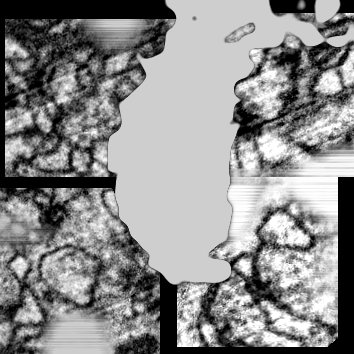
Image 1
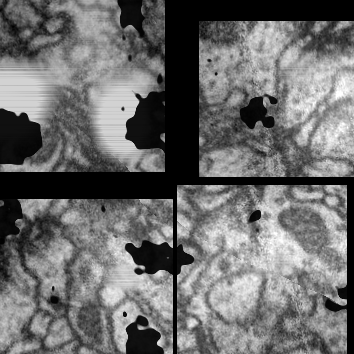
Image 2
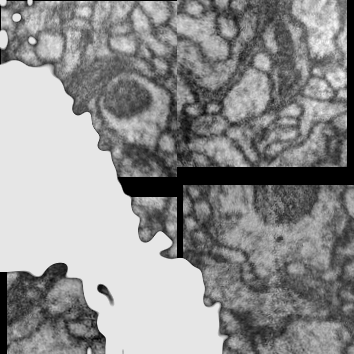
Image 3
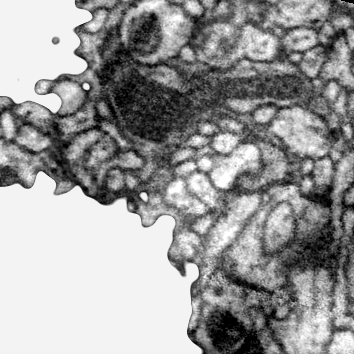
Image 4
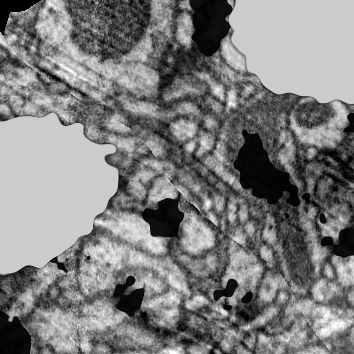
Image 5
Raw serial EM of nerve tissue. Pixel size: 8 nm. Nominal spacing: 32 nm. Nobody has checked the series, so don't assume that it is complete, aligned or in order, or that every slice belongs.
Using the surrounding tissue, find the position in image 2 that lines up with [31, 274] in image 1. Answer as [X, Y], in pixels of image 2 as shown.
[201, 283]

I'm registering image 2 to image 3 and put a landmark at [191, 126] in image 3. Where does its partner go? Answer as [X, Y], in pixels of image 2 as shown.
[195, 338]

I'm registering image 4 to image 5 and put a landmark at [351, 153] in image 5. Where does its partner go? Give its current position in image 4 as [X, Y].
[200, 11]

